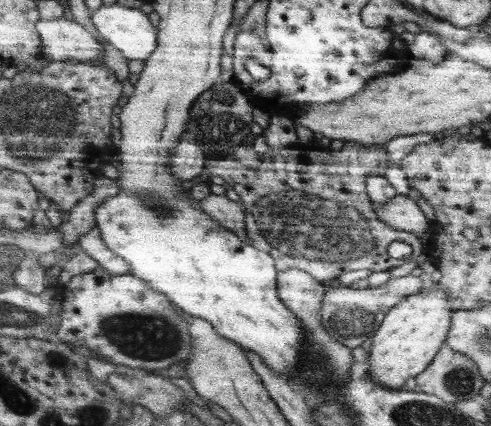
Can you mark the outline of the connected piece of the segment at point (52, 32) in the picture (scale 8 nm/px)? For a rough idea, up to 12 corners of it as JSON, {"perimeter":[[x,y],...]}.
{"perimeter":[[41,20],[42,58],[99,63],[108,47],[75,20]]}

